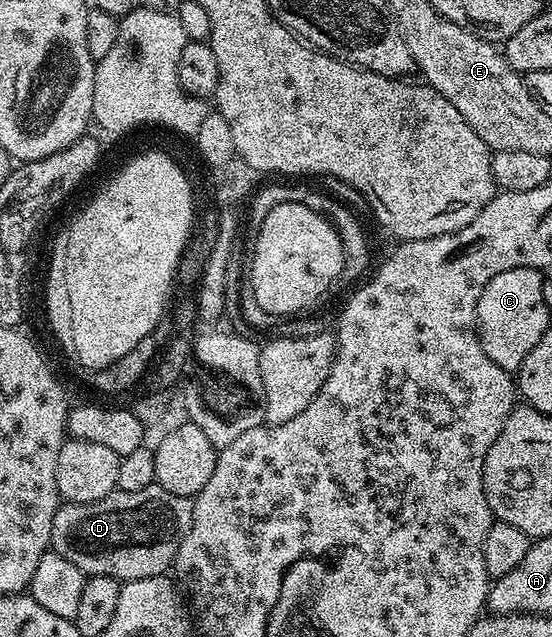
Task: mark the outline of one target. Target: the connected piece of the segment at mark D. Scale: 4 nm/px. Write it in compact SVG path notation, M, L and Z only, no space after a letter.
M160 485L140 492L113 490L95 502L59 505L52 520L50 549L70 560L83 574L112 576L123 584L163 576L173 567L174 557L192 524L194 498L176 496Z

